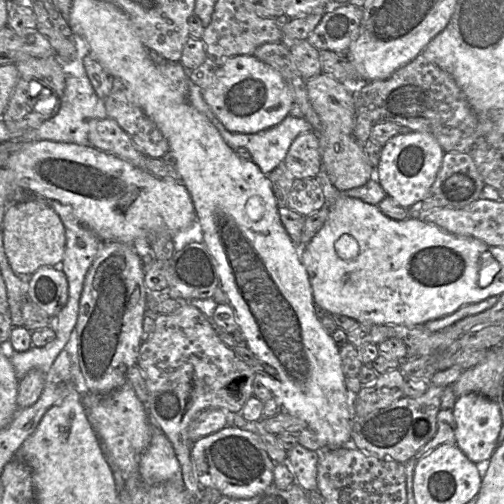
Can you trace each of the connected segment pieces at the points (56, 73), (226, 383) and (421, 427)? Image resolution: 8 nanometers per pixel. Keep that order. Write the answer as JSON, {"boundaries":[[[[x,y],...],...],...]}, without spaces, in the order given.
{"boundaries":[[[[56,56],[29,58],[14,65],[17,67],[20,78],[26,81],[36,80],[49,88],[59,100],[63,97],[68,75]]],[[[176,299],[180,307],[171,314],[155,318],[155,329],[150,338],[140,346],[137,365],[141,369],[149,390],[146,403],[149,418],[171,442],[182,471],[184,487],[190,496],[200,493],[202,487],[192,462],[192,441],[188,428],[194,418],[204,410],[222,409],[231,416],[241,413],[246,402],[253,396],[254,369],[236,356],[233,350],[218,337],[213,323],[188,300]]],[[[430,384],[421,396],[403,396],[383,409],[375,410],[365,416],[356,415],[352,421],[352,445],[379,459],[406,463],[435,436],[443,390],[442,386]]]]}

